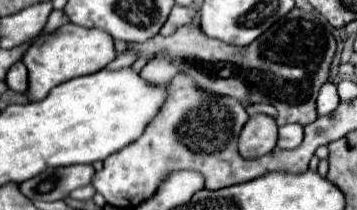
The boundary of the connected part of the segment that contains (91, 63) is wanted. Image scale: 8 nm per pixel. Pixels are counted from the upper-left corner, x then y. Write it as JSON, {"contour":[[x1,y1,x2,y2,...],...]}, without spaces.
{"contour":[[68,22,52,34,38,36,34,40,34,44,28,48,28,52,24,54,22,62,28,66,26,96,30,102,38,102,38,100,46,98,46,94,54,86,66,82,66,80,78,78,78,76,94,74,94,72,106,68,106,64,112,62,114,58,116,58,116,52,114,52,112,36,108,32,98,30,98,28,82,28,82,26]]}

